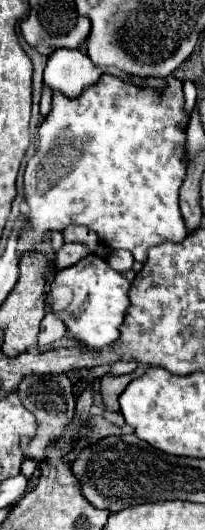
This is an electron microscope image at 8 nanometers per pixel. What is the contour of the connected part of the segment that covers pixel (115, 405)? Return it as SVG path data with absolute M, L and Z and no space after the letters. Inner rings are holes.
M139 364L139 366L137 366L137 370L135 370L135 372L131 372L131 374L123 374L123 376L105 374L105 376L101 378L101 382L99 382L99 384L101 384L101 396L103 396L105 406L107 406L107 408L111 408L111 410L119 410L119 402L117 402L119 394L127 388L127 384L129 384L131 380L139 378L141 374L145 374L145 372L147 372L147 368L149 368L149 366Z

